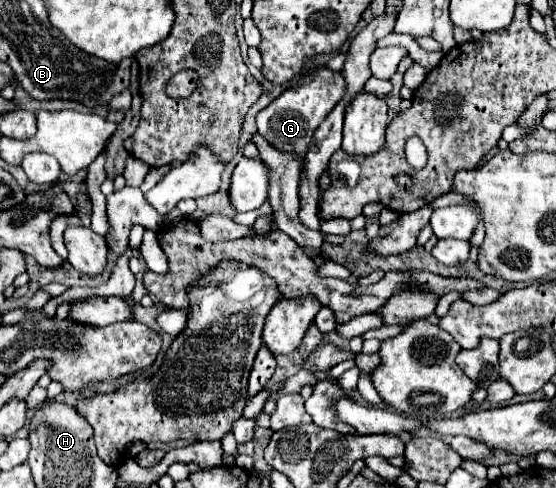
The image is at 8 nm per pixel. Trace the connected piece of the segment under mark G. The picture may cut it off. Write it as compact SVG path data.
M322 67L320 71L310 71L300 77L298 83L294 83L290 89L286 89L278 99L274 99L266 109L262 109L258 119L258 133L278 151L290 153L302 159L302 171L306 163L306 153L310 147L310 141L314 137L314 131L324 121L324 117L334 109L334 105L344 95L344 77L332 73L330 69Z

